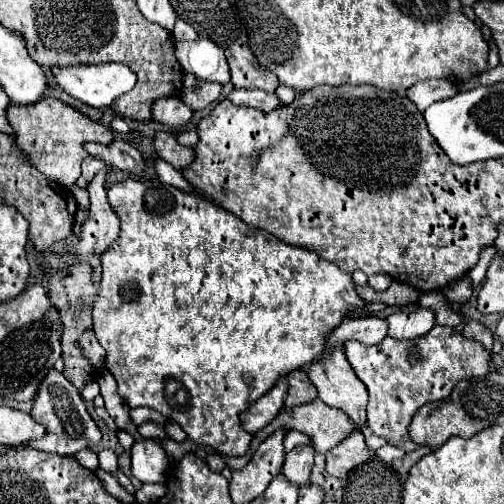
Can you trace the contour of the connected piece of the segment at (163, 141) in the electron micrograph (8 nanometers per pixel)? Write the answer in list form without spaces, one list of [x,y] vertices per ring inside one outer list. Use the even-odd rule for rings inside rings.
[[[157,131],[155,133],[155,151],[161,159],[171,163],[173,167],[185,167],[193,161],[193,151],[189,147],[179,145],[171,133]]]

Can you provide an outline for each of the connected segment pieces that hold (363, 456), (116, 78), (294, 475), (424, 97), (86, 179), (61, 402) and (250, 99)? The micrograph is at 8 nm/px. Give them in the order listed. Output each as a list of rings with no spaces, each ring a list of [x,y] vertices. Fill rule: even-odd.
[[[351,431],[339,445],[325,453],[327,457],[327,473],[333,477],[347,477],[347,473],[371,459],[371,453],[365,447],[365,437],[361,431]]]
[[[123,63],[105,65],[77,65],[59,69],[53,67],[57,83],[71,97],[91,107],[111,107],[111,103],[123,93],[131,91],[137,83],[137,75]]]
[[[295,447],[285,455],[283,463],[283,473],[291,483],[305,485],[309,483],[309,475],[313,469],[313,459],[315,459],[315,449],[313,447]]]
[[[427,79],[423,83],[413,85],[407,91],[407,97],[417,105],[419,111],[425,111],[429,105],[433,105],[433,103],[437,103],[441,99],[453,97],[457,91],[459,89],[449,79]]]
[[[87,157],[83,159],[83,165],[81,165],[81,177],[77,179],[77,185],[79,187],[87,187],[91,183],[91,179],[95,177],[95,173],[99,169],[103,169],[105,163],[101,163],[101,159],[95,159],[95,157]]]
[[[51,369],[45,375],[45,379],[41,381],[41,387],[37,389],[37,395],[33,397],[33,407],[31,407],[29,415],[45,427],[45,435],[41,439],[33,439],[33,443],[29,443],[37,451],[41,449],[41,451],[59,453],[59,455],[73,455],[81,449],[99,445],[103,439],[103,433],[99,431],[97,423],[87,413],[79,391],[73,387],[73,383],[69,383],[69,379],[63,373],[55,371],[55,369]]]
[[[233,89],[229,93],[231,103],[235,105],[245,105],[245,107],[255,107],[261,111],[273,111],[279,107],[279,99],[273,93],[265,93],[259,89]]]

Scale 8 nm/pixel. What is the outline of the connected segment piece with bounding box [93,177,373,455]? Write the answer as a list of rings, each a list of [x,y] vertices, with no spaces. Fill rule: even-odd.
[[[129,177],[113,183],[107,189],[107,197],[111,207],[121,219],[121,233],[111,243],[109,251],[101,253],[101,291],[99,299],[93,305],[93,321],[97,341],[105,349],[105,365],[109,367],[109,371],[117,381],[119,397],[131,409],[151,407],[163,413],[171,421],[179,423],[187,433],[187,437],[195,443],[209,445],[223,455],[245,455],[245,451],[249,449],[251,435],[241,427],[239,413],[245,411],[249,403],[255,403],[259,397],[263,397],[279,379],[287,377],[291,371],[309,367],[325,351],[329,333],[345,319],[349,311],[361,311],[361,309],[371,311],[373,303],[367,303],[359,297],[355,281],[349,273],[343,273],[337,265],[325,261],[315,251],[281,243],[281,239],[277,239],[275,235],[249,227],[237,215],[225,211],[223,207],[211,203],[201,195],[177,191],[175,187],[163,185],[157,179],[139,181]]]

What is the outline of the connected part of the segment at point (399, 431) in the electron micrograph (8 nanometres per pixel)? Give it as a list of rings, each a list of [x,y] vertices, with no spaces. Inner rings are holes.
[[[435,325],[427,335],[413,339],[385,337],[379,345],[365,345],[353,339],[343,343],[347,361],[355,369],[357,377],[369,391],[367,421],[369,429],[387,439],[391,445],[399,445],[409,437],[409,423],[419,407],[425,403],[441,401],[451,395],[453,387],[461,379],[483,377],[489,373],[491,351],[475,339],[467,339],[453,327]]]

